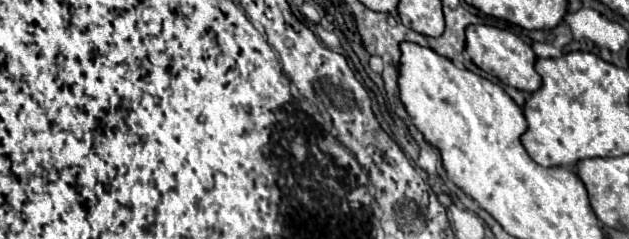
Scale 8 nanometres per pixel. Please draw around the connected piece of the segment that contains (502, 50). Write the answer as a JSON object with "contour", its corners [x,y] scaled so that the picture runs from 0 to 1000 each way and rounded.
{"contour":[[[742,109],[742,226],[768,301],[793,326],[800,351],[816,360],[831,385],[854,385],[863,351],[860,318],[851,293],[854,226],[841,184],[835,184],[825,151],[809,126],[797,126],[787,109]]]}

